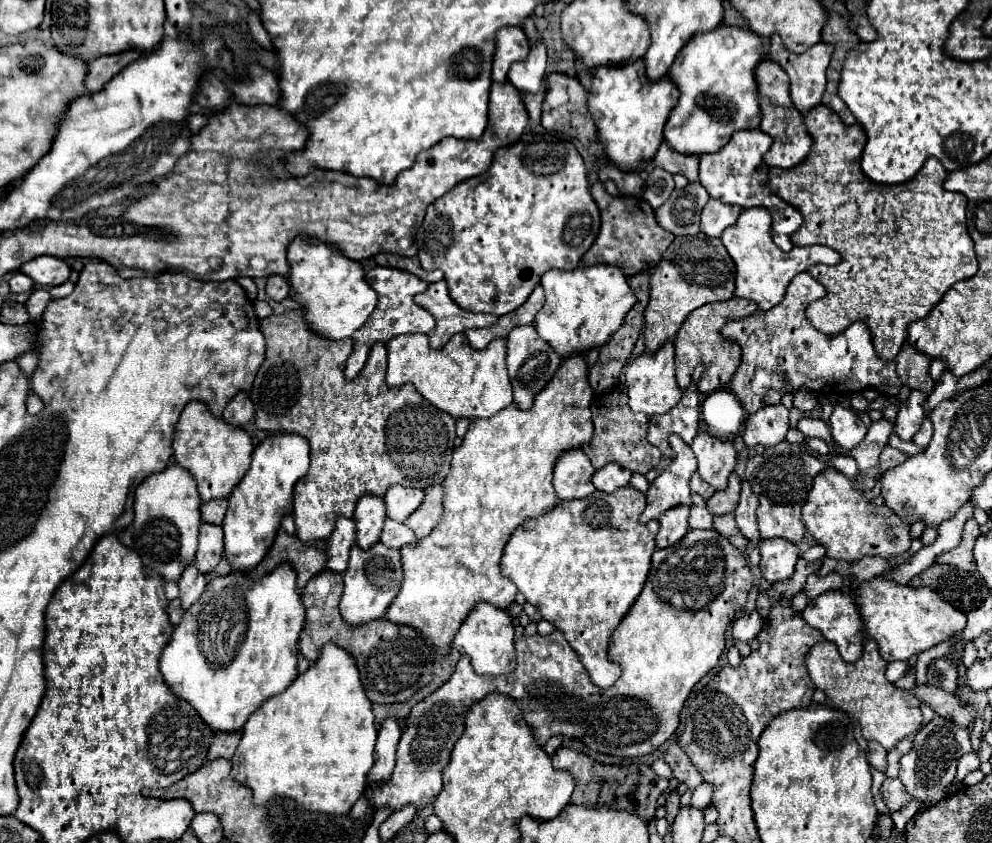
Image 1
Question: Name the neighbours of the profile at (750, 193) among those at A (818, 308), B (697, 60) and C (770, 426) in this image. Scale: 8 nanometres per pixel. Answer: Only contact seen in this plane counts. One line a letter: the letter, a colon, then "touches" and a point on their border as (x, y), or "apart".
A: touches (785, 202)
B: touches (728, 140)
C: apart

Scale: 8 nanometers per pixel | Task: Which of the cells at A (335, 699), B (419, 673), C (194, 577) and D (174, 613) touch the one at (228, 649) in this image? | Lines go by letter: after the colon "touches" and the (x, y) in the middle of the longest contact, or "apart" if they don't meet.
A: touches (266, 700)
B: touches (305, 621)
C: touches (198, 598)
D: touches (180, 620)

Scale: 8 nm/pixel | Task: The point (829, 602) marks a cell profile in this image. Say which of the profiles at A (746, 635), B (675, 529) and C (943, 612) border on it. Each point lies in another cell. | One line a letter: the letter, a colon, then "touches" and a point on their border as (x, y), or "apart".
A: apart
B: apart
C: touches (861, 617)

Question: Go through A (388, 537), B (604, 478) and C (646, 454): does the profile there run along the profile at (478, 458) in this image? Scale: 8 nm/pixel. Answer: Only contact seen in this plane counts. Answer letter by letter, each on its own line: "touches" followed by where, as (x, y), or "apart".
A: touches (408, 544)
B: apart
C: touches (591, 420)

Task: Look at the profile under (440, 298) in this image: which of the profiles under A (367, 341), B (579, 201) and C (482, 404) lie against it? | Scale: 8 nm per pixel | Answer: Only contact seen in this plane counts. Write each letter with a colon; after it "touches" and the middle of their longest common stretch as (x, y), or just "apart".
A: touches (425, 308)
B: touches (464, 308)
C: touches (444, 344)

